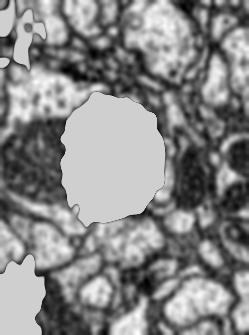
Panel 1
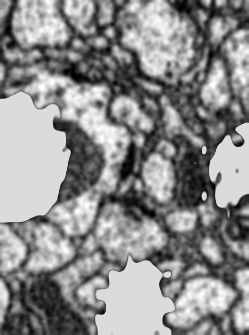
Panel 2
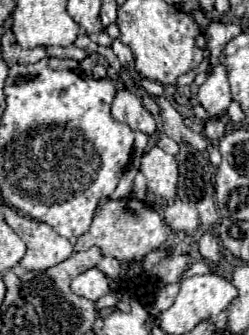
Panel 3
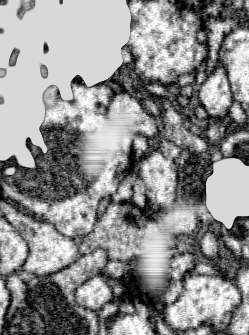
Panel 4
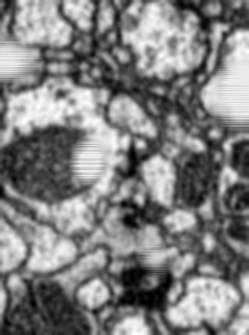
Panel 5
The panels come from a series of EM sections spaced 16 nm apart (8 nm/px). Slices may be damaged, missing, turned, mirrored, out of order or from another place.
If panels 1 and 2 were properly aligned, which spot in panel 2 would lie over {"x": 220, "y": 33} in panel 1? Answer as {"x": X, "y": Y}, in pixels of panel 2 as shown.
{"x": 221, "y": 35}

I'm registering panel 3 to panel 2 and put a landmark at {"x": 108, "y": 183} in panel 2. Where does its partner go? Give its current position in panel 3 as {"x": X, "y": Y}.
{"x": 107, "y": 183}

